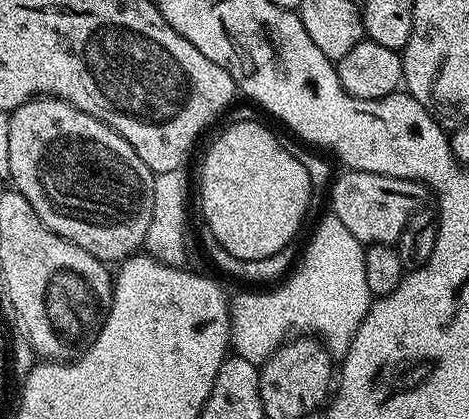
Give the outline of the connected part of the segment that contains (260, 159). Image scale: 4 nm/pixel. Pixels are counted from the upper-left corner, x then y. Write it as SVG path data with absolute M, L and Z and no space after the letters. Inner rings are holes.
M234 122L210 147L206 150L206 159L202 162L202 211L200 217L208 220L208 228L212 228L212 233L216 235L216 240L224 243L224 249L232 252L240 260L264 260L268 256L276 256L276 252L287 249L291 245L290 241L298 234L298 229L302 226L302 221L306 218L306 213L310 210L310 182L312 176L304 169L304 164L288 152L288 148L282 146L282 138L274 135L266 126L261 126L258 122Z

